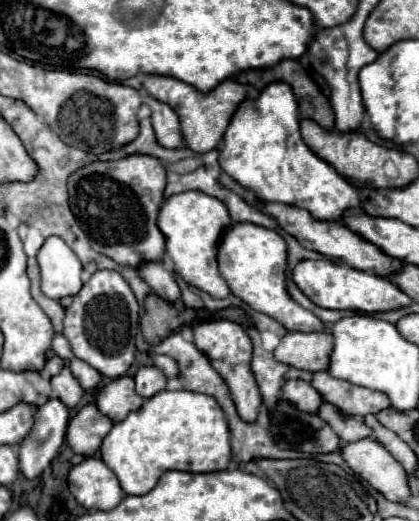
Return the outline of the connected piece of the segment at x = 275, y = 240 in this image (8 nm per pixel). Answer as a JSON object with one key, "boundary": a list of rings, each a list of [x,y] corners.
{"boundary":[[[235,223],[235,225],[227,227],[221,237],[217,261],[219,261],[219,271],[221,271],[223,279],[231,287],[231,293],[235,297],[243,299],[251,309],[277,319],[289,331],[331,333],[331,327],[327,327],[311,311],[303,309],[289,295],[287,285],[285,285],[287,243],[273,229],[265,229],[265,227],[259,227],[253,223]]]}

